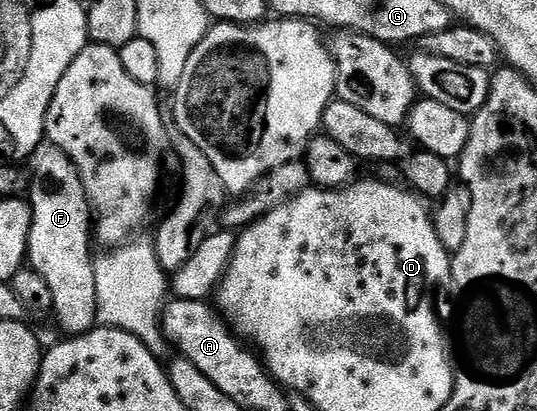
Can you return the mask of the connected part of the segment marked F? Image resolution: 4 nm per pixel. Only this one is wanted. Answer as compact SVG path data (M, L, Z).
M44 140L34 154L29 159L29 201L31 204L31 231L29 232L29 240L27 241L26 261L29 263L30 269L37 272L37 276L41 276L41 280L45 280L45 284L49 284L49 292L53 292L53 318L59 321L59 326L67 336L84 334L87 330L95 329L97 325L97 276L95 275L95 258L91 254L91 246L93 247L93 211L91 202L87 198L85 192L85 184L81 180L81 176L77 172L77 168L69 160L69 156L65 156L65 152L61 152L61 148L57 148L52 142Z

